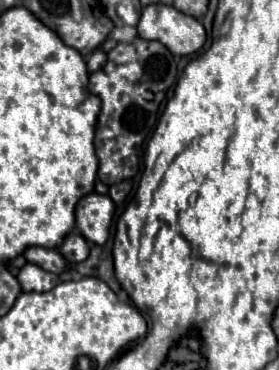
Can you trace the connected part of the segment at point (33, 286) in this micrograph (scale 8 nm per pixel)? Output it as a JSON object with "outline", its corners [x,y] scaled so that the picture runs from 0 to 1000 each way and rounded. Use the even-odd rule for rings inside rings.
{"outline":[[[93,711],[72,738],[57,743],[79,786],[172,786],[208,765],[208,749],[179,732],[158,732],[151,722],[122,716],[122,711]]]}

